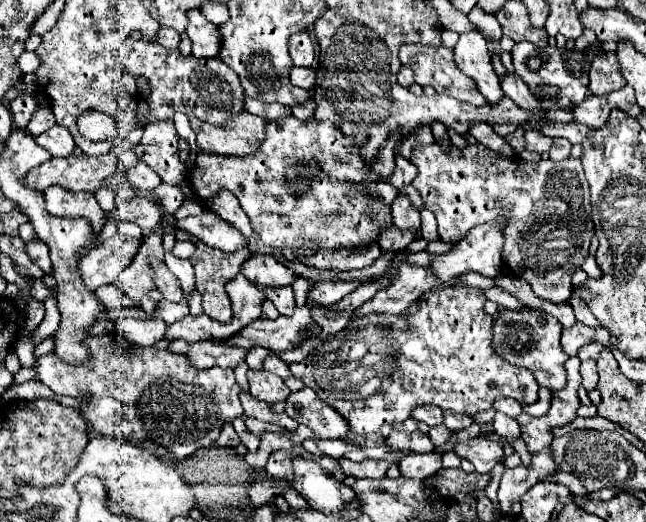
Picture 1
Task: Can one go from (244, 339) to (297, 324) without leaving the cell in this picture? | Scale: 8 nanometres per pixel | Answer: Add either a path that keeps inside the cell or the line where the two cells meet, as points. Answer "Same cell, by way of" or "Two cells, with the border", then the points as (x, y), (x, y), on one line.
Same cell, by way of (271, 337)

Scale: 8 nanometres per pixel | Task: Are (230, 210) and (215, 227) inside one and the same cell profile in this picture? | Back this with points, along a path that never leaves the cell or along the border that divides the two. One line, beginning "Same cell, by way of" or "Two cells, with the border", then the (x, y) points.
Two cells, with the border (208, 207), (210, 211), (213, 211), (215, 214), (218, 214), (221, 218), (224, 218), (224, 221), (230, 222), (244, 236)

